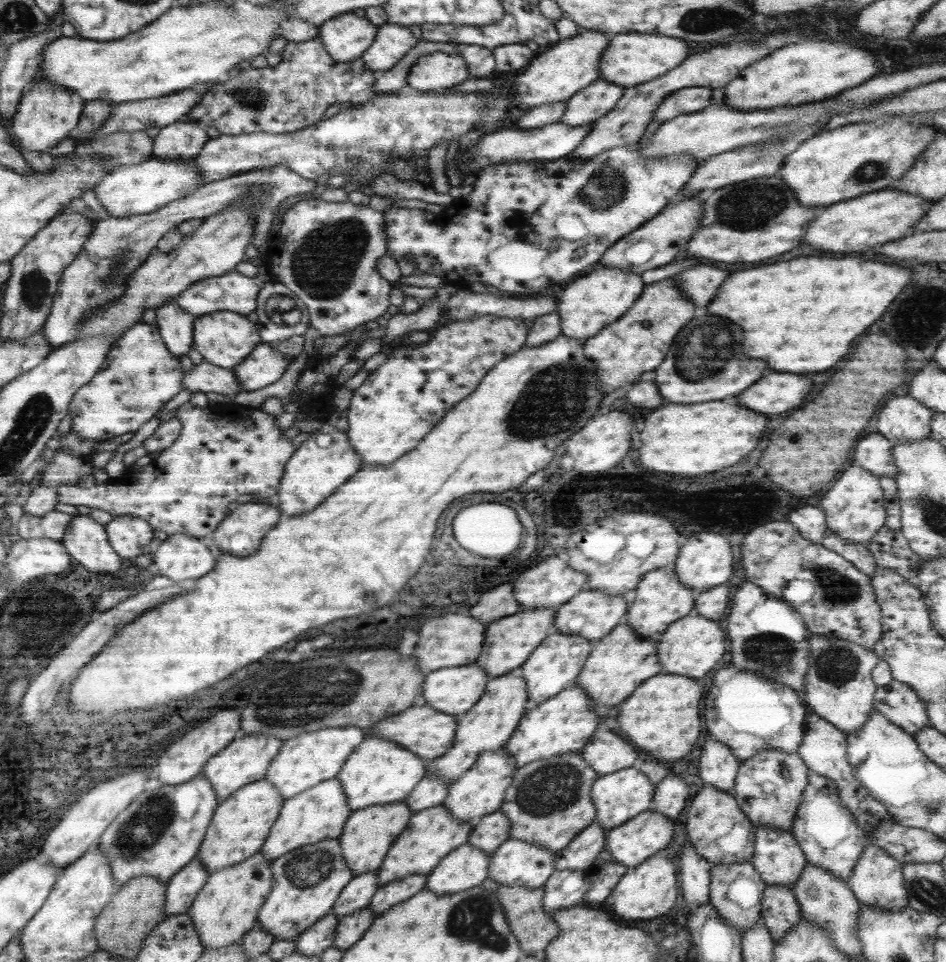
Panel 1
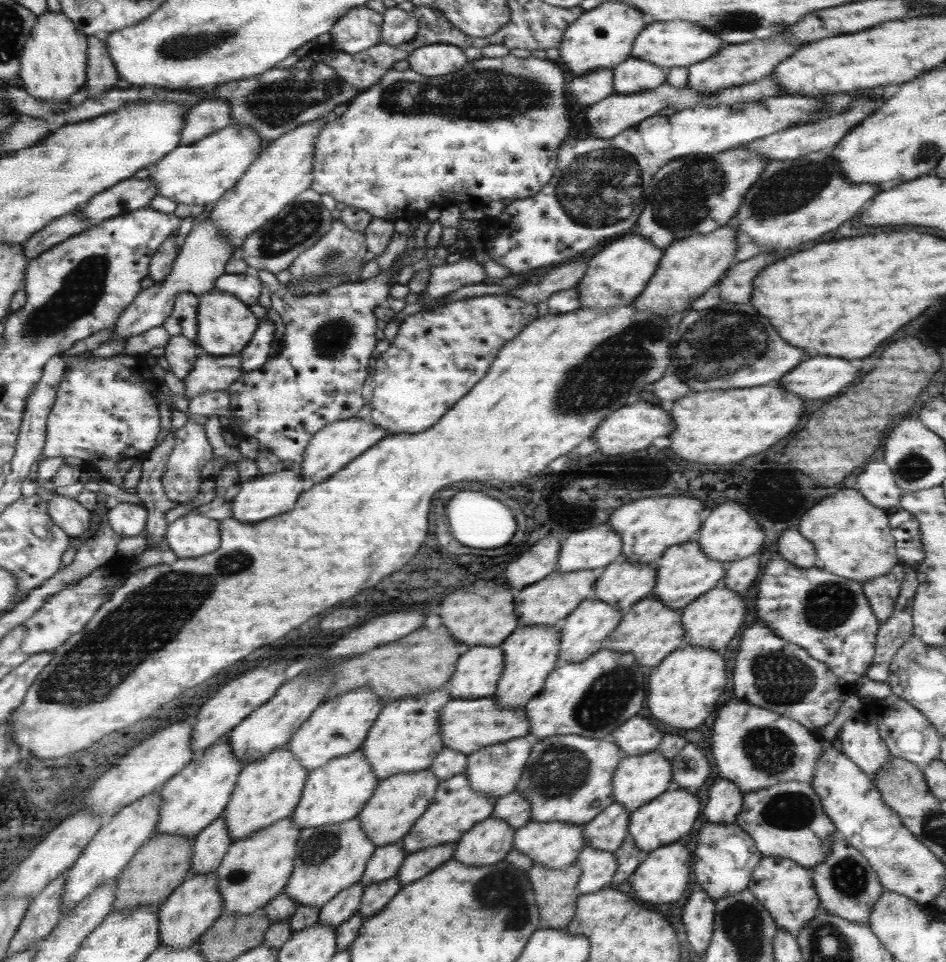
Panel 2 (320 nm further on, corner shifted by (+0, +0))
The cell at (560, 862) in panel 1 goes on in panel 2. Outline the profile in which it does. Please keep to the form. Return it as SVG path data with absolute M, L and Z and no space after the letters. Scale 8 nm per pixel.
M615 802L608 804L589 822L582 825L584 844L601 852L613 853L625 838L628 812Z

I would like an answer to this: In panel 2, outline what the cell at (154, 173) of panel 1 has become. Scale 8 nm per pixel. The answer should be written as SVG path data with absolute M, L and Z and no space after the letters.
M231 122L191 145L178 144L149 168L148 177L156 186L156 194L175 204L209 205L239 180L262 149L253 129Z

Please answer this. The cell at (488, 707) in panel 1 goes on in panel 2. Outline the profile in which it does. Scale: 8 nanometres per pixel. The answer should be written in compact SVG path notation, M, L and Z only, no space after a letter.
M561 624L555 625L529 625L513 629L512 634L506 636L499 648L503 653L503 670L501 671L497 687L494 691L493 698L495 702L503 708L523 707L524 704L537 694L545 681L548 672L551 672L557 666L559 639Z

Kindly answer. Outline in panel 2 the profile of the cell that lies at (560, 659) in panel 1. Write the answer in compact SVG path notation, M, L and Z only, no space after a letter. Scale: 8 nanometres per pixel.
M595 598L581 600L581 602L563 618L560 630L557 665L563 663L574 663L591 656L602 648L603 643L608 640L609 634L613 632L616 624L621 620L622 612Z

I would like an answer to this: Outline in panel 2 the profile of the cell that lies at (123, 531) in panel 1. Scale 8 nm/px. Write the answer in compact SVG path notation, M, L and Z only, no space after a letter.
M109 503L105 520L116 536L135 536L146 524L146 509L137 503Z

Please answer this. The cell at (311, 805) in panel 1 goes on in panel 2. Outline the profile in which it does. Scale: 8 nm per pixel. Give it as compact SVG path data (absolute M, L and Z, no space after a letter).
M359 749L331 758L323 766L307 773L299 802L289 817L300 830L345 822L357 816L369 800L378 781Z

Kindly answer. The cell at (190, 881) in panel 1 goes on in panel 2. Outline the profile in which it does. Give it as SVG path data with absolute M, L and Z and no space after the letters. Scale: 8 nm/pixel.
M221 814L193 837L191 860L189 860L191 874L203 876L215 872L231 843L232 838Z

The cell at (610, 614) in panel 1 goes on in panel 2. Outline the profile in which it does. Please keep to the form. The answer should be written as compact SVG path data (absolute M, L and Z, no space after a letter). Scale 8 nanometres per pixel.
M618 559L596 571L594 598L624 612L633 603L652 593L655 577L655 566Z

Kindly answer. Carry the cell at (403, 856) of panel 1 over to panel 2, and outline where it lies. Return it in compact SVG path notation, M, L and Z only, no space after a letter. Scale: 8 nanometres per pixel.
M457 773L437 783L434 797L422 815L413 823L405 836L399 840L402 844L403 854L413 854L426 846L451 844L474 824L485 820L493 810L496 798L485 793L476 793L469 784L465 773Z

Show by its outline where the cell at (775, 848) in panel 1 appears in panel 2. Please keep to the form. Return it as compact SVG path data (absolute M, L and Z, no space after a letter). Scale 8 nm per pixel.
M761 856L753 868L747 890L761 903L776 928L797 936L807 921L818 912L819 899L813 889L811 869L805 869L787 858Z

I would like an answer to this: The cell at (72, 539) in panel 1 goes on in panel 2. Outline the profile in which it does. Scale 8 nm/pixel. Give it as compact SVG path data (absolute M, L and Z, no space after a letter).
M53 494L52 498L46 501L46 513L53 524L69 538L81 536L89 530L91 514L75 499Z

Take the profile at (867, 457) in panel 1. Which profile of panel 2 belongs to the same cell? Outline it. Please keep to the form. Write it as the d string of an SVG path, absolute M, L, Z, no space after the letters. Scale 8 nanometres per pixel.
M869 462L863 472L857 474L855 487L877 508L886 512L889 508L898 506L902 490L894 483L893 475L884 462Z

